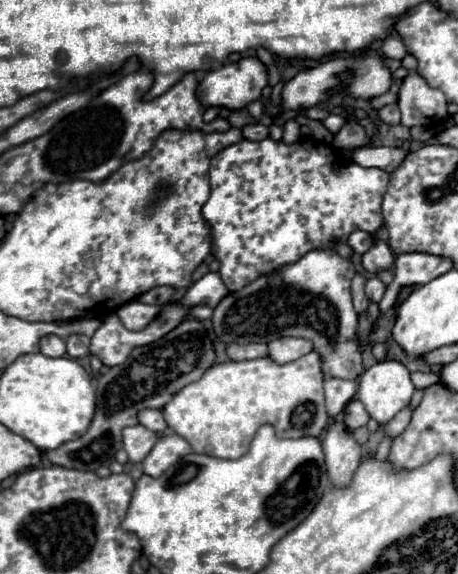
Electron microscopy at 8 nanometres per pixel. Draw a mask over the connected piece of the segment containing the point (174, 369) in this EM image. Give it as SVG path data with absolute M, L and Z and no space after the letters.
M185 319L159 341L133 349L125 363L111 367L109 373L97 381L97 411L87 433L79 439L67 441L55 451L45 451L45 455L55 465L67 469L95 471L101 465L111 465L115 453L121 449L121 431L139 423L137 411L163 409L177 391L197 381L213 363L215 351L205 327L197 319Z

